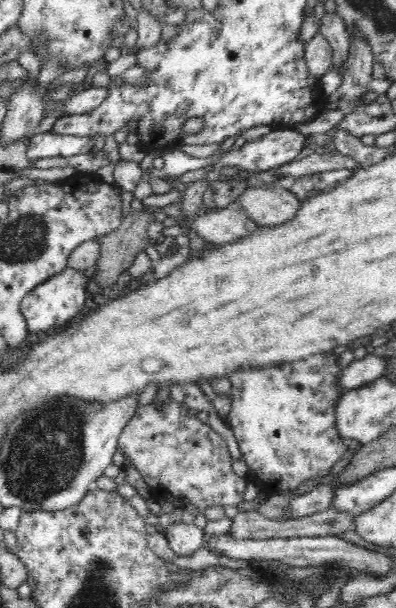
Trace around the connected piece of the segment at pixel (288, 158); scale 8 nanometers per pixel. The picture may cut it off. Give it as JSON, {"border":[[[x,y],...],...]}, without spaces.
{"border":[[[294,129],[271,131],[267,136],[246,142],[242,147],[225,153],[212,163],[224,173],[233,174],[237,170],[252,172],[271,171],[279,165],[290,163],[303,149],[304,136]]]}

